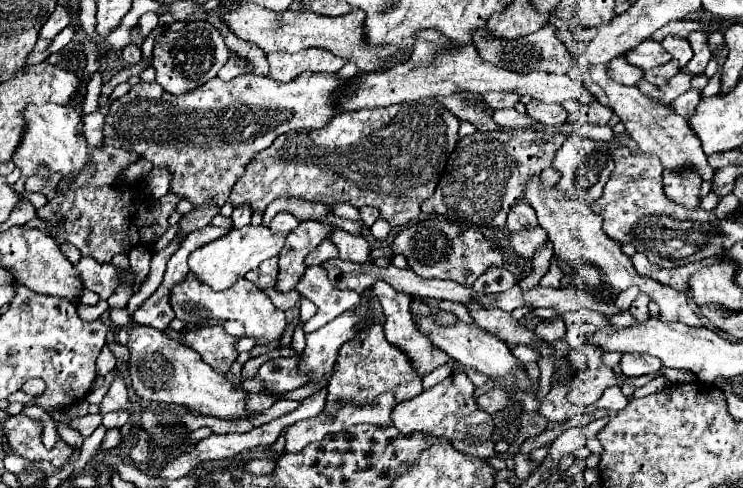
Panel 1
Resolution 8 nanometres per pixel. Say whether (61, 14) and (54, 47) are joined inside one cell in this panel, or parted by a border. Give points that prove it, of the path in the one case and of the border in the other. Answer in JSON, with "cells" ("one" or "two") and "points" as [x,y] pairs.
{"cells":"two","points":[[52,40],[63,29],[65,29],[68,25],[74,22]]}

